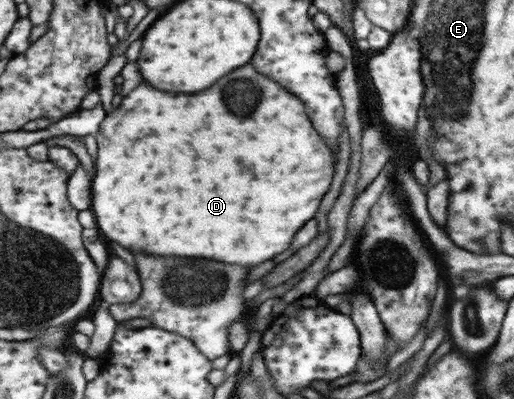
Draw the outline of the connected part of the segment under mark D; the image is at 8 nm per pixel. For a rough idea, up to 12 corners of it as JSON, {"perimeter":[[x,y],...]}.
{"perimeter":[[250,64],[138,86],[94,134],[96,231],[254,268],[328,192]]}

